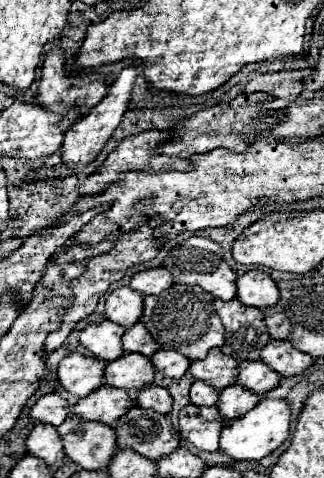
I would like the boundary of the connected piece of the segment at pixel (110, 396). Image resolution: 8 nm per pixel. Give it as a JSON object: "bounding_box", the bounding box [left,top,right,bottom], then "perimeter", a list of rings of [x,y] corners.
{"bounding_box":[74,385,136,425],"perimeter":[[[104,385],[96,393],[80,399],[74,405],[74,413],[84,421],[100,421],[112,425],[136,405],[136,399],[130,397],[128,391]]]}

